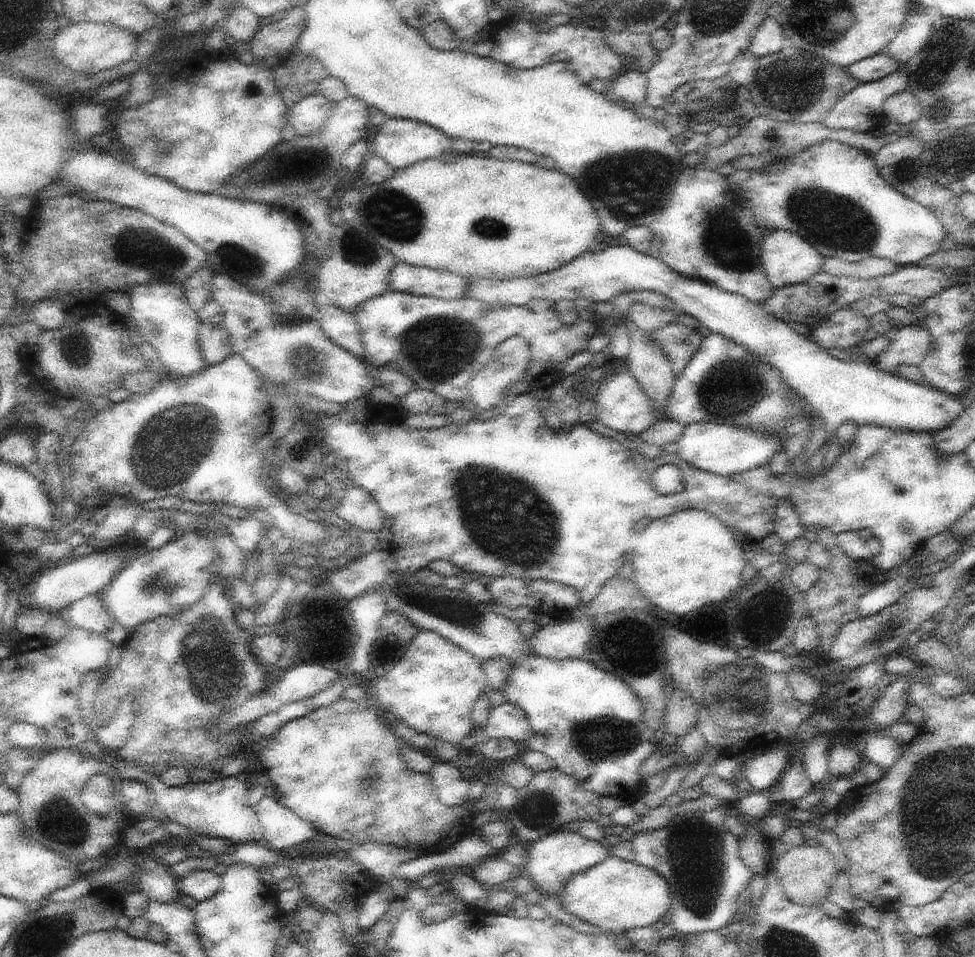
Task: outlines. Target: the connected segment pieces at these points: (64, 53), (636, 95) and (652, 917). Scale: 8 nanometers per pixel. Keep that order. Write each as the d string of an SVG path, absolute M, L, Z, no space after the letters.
M81 22L81 24L69 24L63 26L55 38L53 38L53 54L55 58L65 64L67 68L75 72L85 72L85 74L95 74L99 70L111 70L113 66L125 64L127 60L133 60L137 52L139 38L113 24L95 24L95 22Z
M633 70L633 72L621 72L617 76L615 82L611 82L611 90L615 92L617 100L625 100L629 104L633 104L635 108L641 108L645 106L645 100L647 100L647 76Z
M609 856L601 864L589 868L589 872L569 878L557 900L569 914L577 916L579 920L597 926L603 932L621 934L635 928L655 926L659 920L667 922L671 910L671 888L659 872L637 864L635 860L627 862Z

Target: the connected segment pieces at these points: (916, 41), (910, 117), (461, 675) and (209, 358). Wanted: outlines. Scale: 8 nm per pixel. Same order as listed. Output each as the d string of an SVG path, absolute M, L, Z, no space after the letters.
M911 10L907 20L903 22L899 34L887 46L887 54L903 66L903 62L907 62L911 56L915 56L927 44L931 32L933 32L931 14Z
M905 90L905 92L899 92L899 94L891 96L889 100L885 100L883 112L885 112L883 114L885 122L905 126L909 122L917 122L919 120L921 106L919 106L917 98L913 96L913 92Z
M419 630L405 656L375 684L375 688L377 692L371 698L389 718L403 722L415 732L429 734L435 740L461 746L461 740L475 728L471 712L477 698L487 688L487 676L477 656L465 652L437 632Z
M203 322L199 330L199 346L209 368L223 364L229 356L233 356L233 344L223 324L215 326L215 324Z

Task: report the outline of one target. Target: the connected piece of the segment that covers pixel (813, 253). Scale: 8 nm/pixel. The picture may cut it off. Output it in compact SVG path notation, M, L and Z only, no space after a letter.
M775 230L775 232L765 232L759 260L765 268L765 274L767 274L767 280L771 282L771 286L783 288L783 286L791 286L791 284L805 284L807 280L811 280L813 274L821 272L825 258L803 236L793 234L789 230Z

